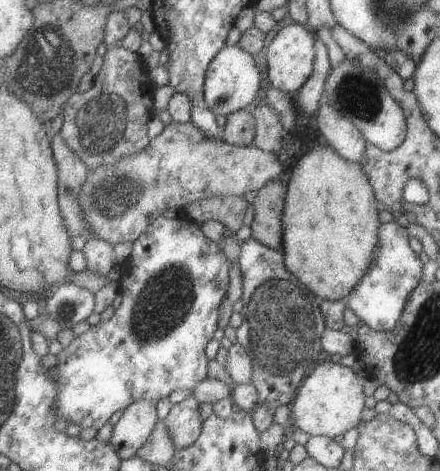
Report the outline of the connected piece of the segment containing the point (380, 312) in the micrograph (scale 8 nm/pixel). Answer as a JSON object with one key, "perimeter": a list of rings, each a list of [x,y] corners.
{"perimeter":[[[395,221],[379,224],[378,245],[372,263],[364,276],[347,294],[347,307],[356,315],[360,323],[375,331],[393,329],[401,315],[410,291],[421,279],[422,263],[407,243],[407,231]]]}

